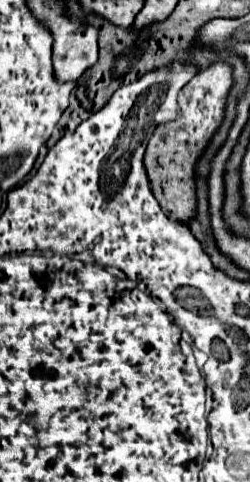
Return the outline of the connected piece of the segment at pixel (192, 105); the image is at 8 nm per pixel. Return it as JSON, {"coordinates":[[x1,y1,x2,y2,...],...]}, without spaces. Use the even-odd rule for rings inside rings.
{"coordinates":[[214,64,206,72,196,74,178,94,178,106,180,106,178,118,174,122,158,126,148,142,144,166,152,184,152,192,160,202,160,206,180,222,188,222,194,216,196,210,194,180,192,180,194,164,224,118,224,100,230,86,232,86,232,70,228,68,228,64]]}

